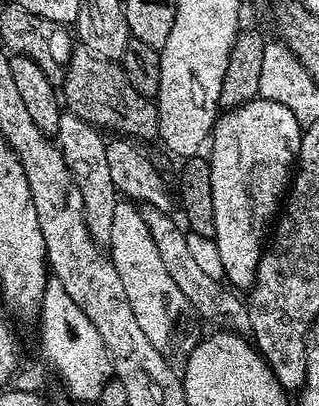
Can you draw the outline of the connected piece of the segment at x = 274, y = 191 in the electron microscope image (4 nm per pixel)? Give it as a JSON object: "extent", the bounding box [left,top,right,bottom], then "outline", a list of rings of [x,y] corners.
{"extent":[207,99,303,291],"outline":[[[262,99],[249,101],[245,105],[240,105],[237,109],[222,112],[217,118],[217,124],[213,127],[211,148],[208,150],[207,156],[209,158],[209,166],[211,167],[211,199],[215,199],[215,244],[217,244],[217,257],[221,260],[221,269],[225,272],[226,278],[224,277],[224,280],[226,282],[229,280],[234,285],[230,285],[234,290],[248,291],[252,289],[255,283],[257,265],[260,263],[262,252],[267,245],[267,234],[270,232],[271,222],[278,216],[279,206],[282,204],[283,198],[286,196],[287,190],[291,185],[291,170],[294,168],[301,151],[302,132],[303,128],[287,107],[277,102],[269,102]]]}

